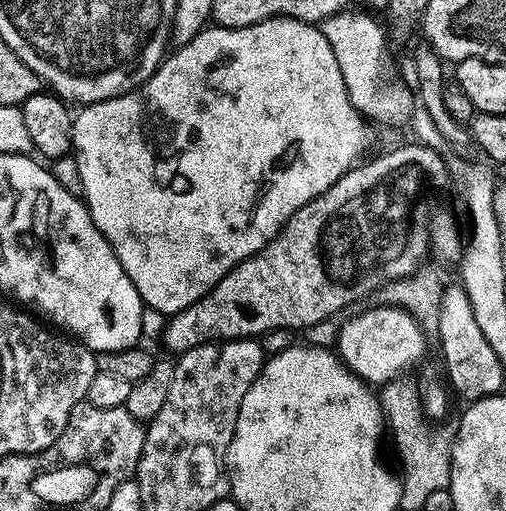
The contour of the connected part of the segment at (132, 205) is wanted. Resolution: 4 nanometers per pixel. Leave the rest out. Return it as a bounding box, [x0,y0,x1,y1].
[72,17,367,315]

